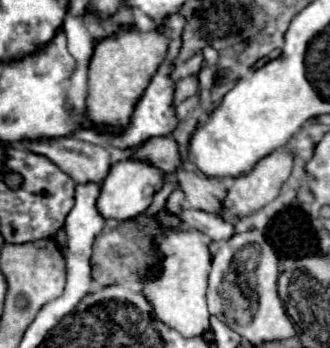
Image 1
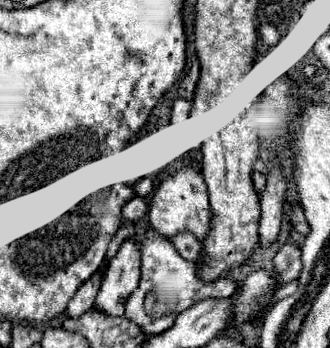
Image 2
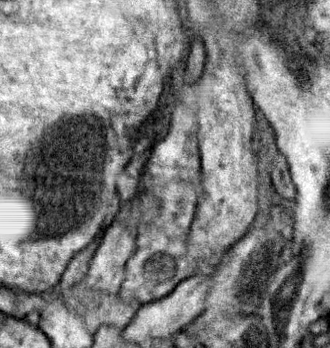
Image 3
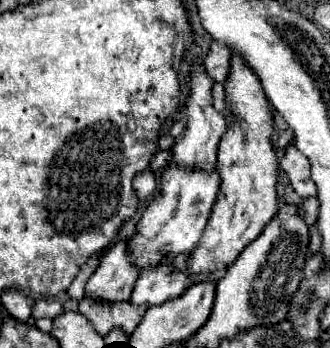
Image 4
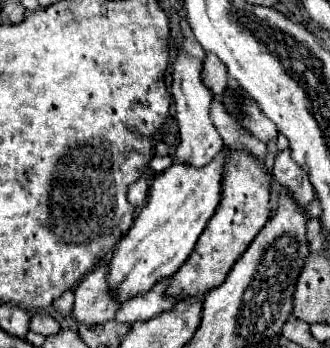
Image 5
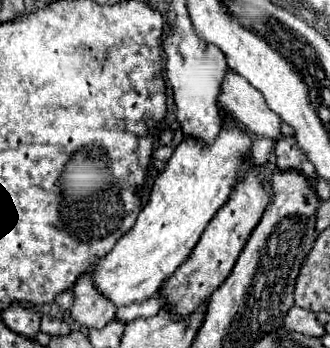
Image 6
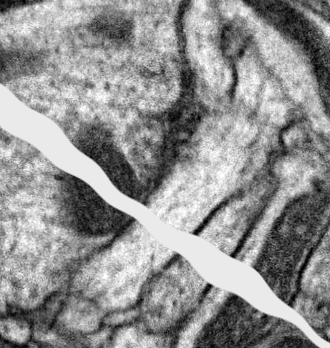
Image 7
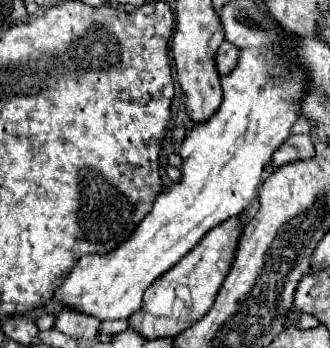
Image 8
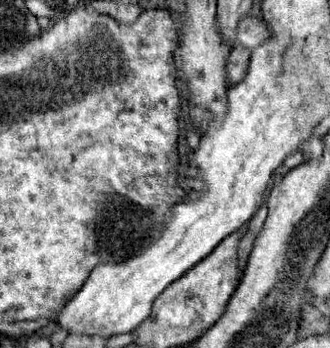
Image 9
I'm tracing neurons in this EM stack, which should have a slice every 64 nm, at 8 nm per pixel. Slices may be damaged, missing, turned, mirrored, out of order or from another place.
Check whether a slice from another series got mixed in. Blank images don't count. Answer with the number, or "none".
1

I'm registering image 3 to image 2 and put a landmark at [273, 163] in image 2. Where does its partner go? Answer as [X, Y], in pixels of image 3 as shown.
[266, 132]

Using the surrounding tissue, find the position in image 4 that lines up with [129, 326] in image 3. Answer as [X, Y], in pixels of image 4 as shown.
[142, 325]

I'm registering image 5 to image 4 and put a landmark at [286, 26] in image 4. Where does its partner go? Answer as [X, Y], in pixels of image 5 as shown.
[278, 38]

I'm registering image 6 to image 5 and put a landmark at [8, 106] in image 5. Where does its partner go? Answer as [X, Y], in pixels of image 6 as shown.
[10, 108]

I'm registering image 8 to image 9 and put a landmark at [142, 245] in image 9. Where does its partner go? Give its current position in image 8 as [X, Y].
[131, 236]

